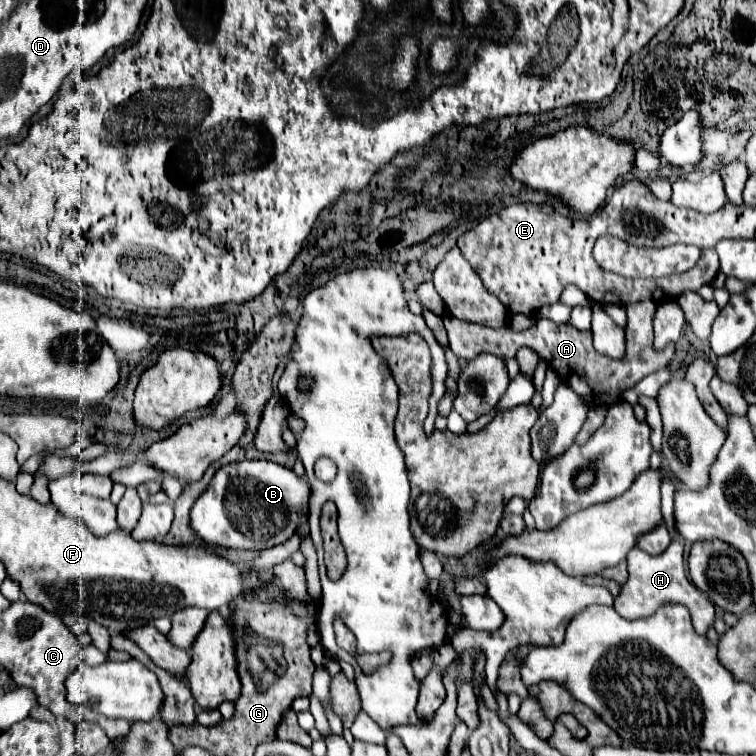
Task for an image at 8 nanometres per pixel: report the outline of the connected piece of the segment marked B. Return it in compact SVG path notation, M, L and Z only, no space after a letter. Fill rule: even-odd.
M271 461L229 463L215 473L215 479L211 479L209 487L195 501L189 529L209 545L263 551L283 543L295 533L295 527L307 519L307 503L309 483L291 469ZM225 503L231 503L231 519L225 511Z

